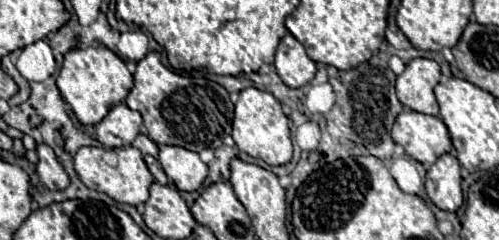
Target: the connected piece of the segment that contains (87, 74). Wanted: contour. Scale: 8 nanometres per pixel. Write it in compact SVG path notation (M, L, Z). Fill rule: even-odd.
M103 45L87 49L77 47L65 53L65 61L57 77L57 87L65 101L71 105L81 125L97 125L109 113L111 107L125 101L133 87L133 75L129 73L123 59L117 57L111 49Z

